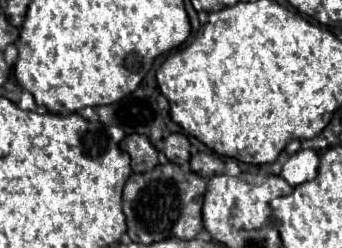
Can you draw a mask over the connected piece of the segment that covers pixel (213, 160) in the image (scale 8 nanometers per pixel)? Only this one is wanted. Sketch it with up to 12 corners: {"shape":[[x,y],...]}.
{"shape":[[198,153],[190,159],[190,169],[200,177],[224,173],[218,155]]}

